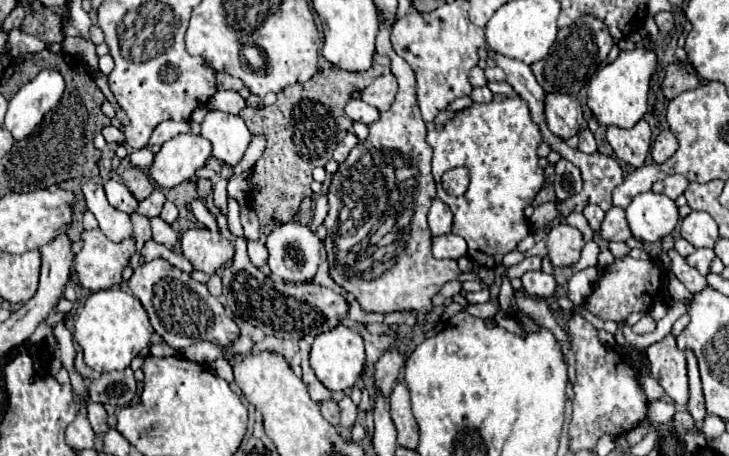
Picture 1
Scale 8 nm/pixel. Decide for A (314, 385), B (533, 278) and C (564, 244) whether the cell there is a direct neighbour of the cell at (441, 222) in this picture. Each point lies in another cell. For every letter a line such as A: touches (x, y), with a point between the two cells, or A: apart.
A: apart
B: apart
C: apart

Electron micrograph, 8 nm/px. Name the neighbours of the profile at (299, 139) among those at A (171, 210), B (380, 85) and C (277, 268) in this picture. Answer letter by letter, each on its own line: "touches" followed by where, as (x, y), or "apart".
A: apart
B: touches (366, 86)
C: touches (286, 220)

